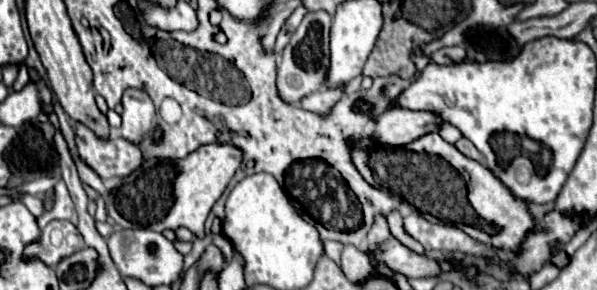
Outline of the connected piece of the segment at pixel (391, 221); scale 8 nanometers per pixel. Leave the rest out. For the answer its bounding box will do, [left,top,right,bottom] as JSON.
[387,210,424,254]

